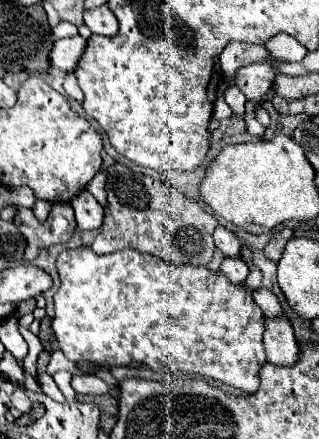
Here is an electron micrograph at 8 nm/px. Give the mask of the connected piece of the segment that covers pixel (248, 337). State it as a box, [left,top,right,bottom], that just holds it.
[52,248,266,394]

